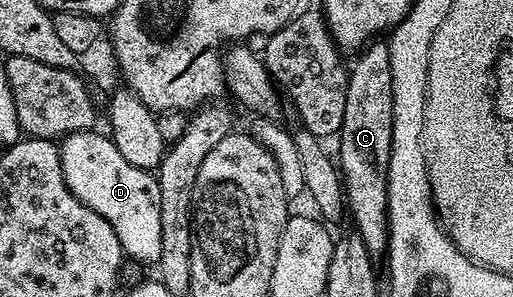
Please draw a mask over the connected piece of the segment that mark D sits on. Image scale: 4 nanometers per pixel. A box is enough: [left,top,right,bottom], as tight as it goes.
[59,130,163,262]

